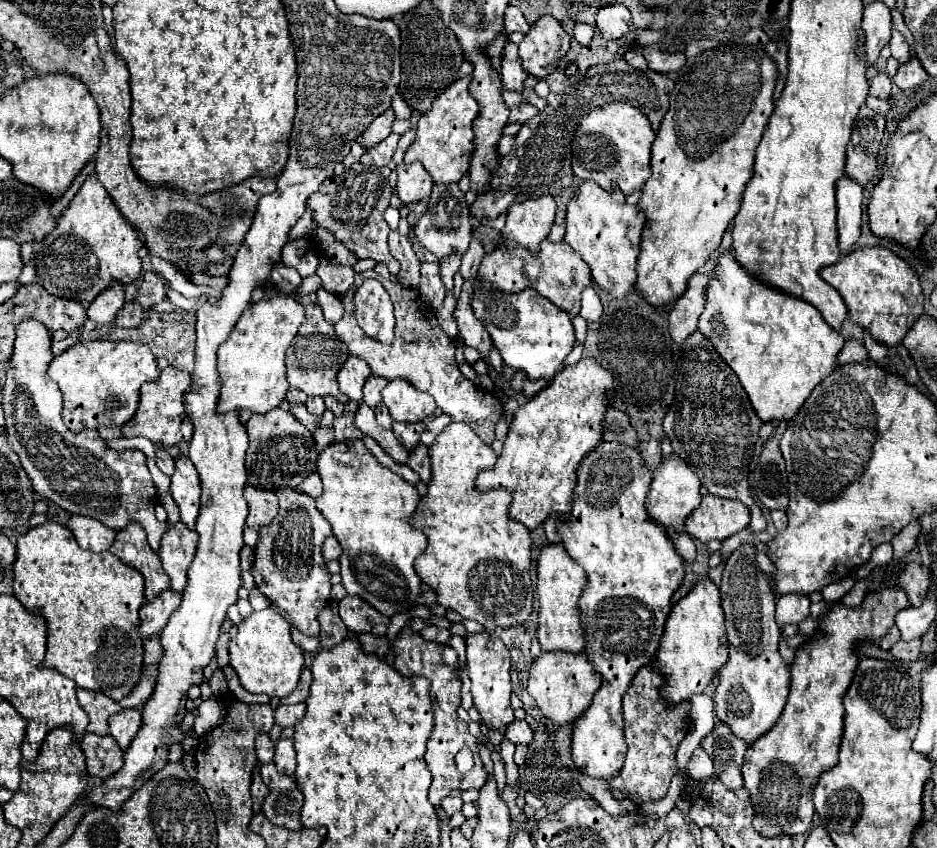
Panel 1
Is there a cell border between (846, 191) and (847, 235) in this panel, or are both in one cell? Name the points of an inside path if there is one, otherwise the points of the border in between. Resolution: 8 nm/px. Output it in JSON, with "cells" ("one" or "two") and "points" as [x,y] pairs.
{"cells":"one","points":[[846,209]]}

